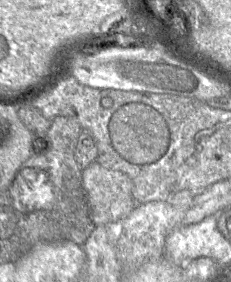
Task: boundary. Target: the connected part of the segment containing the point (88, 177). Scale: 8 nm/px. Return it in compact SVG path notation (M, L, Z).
M94 162L82 170L82 181L96 226L127 217L137 205L132 195L132 182L120 171Z

